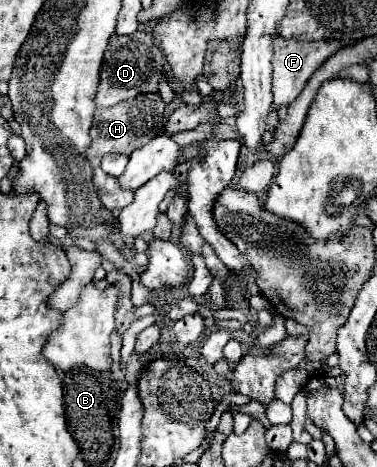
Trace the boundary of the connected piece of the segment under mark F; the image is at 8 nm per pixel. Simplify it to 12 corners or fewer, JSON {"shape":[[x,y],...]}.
{"shape":[[273,41],[275,109],[351,43]]}

